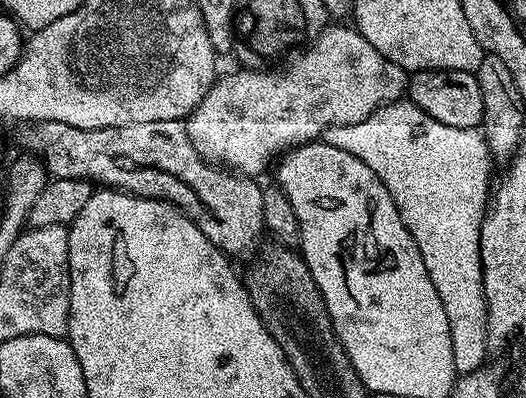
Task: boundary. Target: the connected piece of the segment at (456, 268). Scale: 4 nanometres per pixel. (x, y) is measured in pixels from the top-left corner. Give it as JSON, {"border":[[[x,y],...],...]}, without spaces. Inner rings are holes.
{"border":[[[407,99],[384,105],[374,115],[353,125],[335,125],[322,135],[330,147],[350,151],[362,159],[390,191],[406,231],[422,251],[422,263],[430,271],[430,283],[442,299],[450,319],[450,343],[454,347],[457,374],[473,372],[485,364],[488,347],[486,303],[482,287],[480,228],[488,209],[490,186],[494,181],[494,158],[480,129],[446,127],[430,119]]]}

